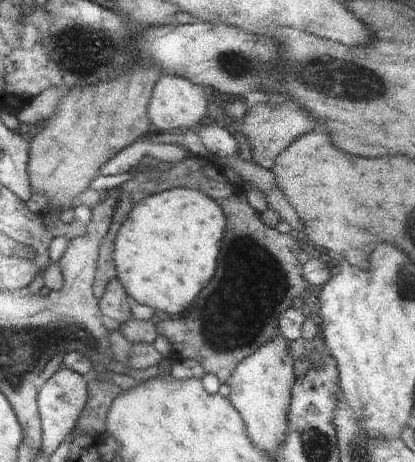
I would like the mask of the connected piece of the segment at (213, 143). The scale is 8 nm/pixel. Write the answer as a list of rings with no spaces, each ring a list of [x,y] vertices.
[[[203,123],[194,132],[211,152],[219,157],[239,155],[239,147],[232,133],[218,124]]]

